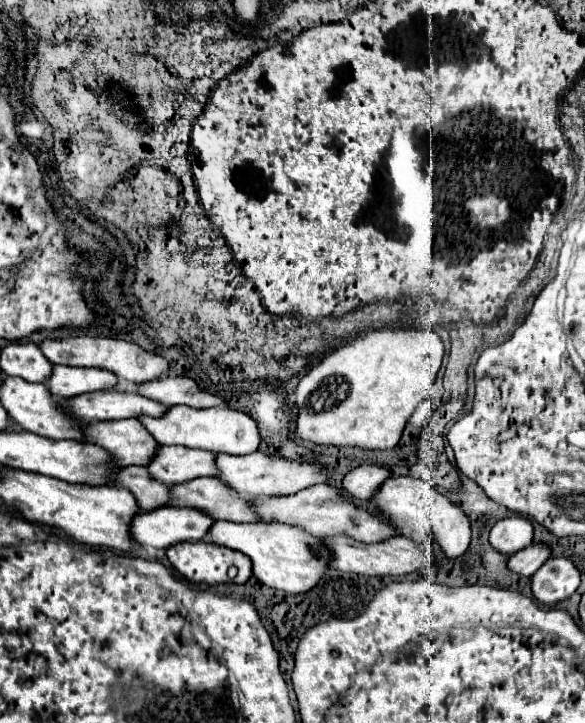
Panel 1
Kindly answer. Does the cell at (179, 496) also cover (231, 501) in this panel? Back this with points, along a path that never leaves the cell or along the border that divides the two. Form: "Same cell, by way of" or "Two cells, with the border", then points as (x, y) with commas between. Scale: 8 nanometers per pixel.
Same cell, by way of (199, 499)

